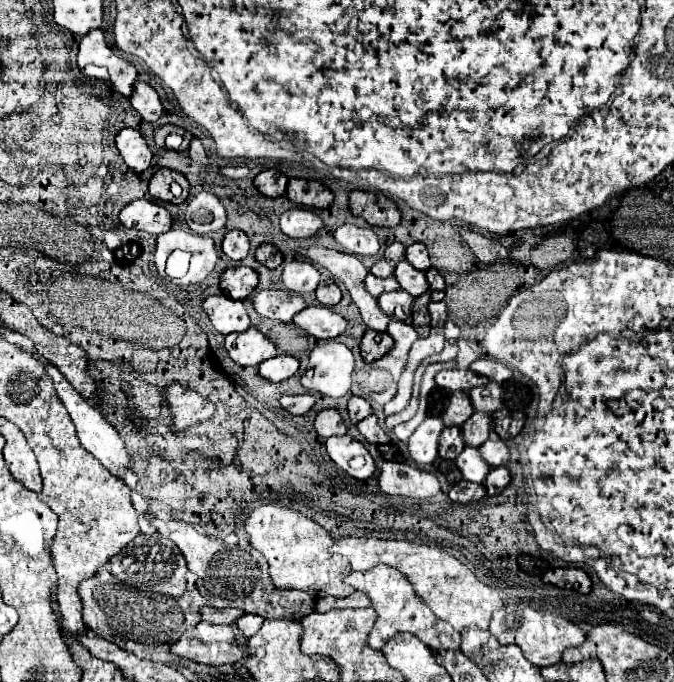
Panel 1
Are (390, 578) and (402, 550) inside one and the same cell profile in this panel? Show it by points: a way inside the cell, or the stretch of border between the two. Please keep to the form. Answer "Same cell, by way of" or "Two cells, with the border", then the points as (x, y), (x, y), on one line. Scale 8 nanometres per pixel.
Two cells, with the border (354, 571), (364, 572), (379, 564), (396, 567), (399, 572), (406, 575), (411, 581), (415, 594), (418, 594), (419, 598), (422, 598), (423, 601)

